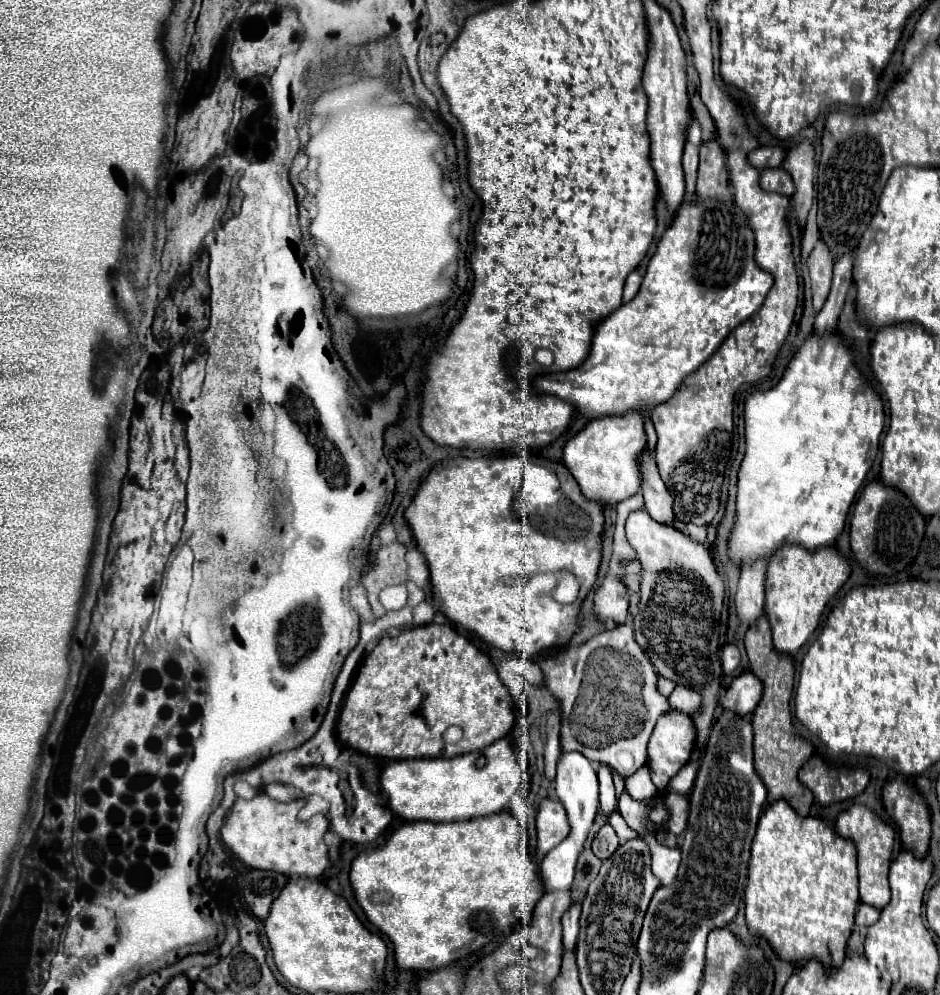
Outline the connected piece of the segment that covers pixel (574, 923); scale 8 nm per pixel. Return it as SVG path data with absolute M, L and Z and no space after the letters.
M572 902L570 908L562 916L562 928L564 928L562 944L564 944L564 948L574 948L576 946L576 938L578 938L578 918L580 918L580 904Z

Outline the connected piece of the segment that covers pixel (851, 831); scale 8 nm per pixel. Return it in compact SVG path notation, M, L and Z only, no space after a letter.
M854 804L852 808L844 810L834 826L836 834L854 842L858 852L858 880L860 880L860 900L882 910L890 900L890 886L888 886L888 868L892 860L892 846L894 846L894 830L884 824L874 812L866 806Z

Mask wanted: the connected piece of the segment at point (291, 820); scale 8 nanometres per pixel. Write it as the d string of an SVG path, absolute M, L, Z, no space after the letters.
M264 792L256 794L252 800L236 800L226 824L220 830L222 842L250 868L272 870L286 876L318 878L330 866L328 848L324 844L324 834L330 822L324 812L314 814L304 822L298 820L298 812L304 808L304 804L304 800L282 804Z

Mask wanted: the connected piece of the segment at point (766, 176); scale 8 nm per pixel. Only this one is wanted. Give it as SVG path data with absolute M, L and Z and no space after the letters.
M766 168L764 172L760 172L760 186L768 192L778 192L782 196L792 196L794 192L792 178L788 176L788 172L784 172L784 168Z

